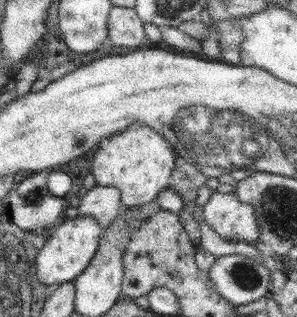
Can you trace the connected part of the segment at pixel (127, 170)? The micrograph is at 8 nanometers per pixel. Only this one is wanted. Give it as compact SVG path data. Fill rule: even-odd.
M134 123L125 131L109 136L96 150L91 171L96 185L113 186L120 191L120 200L126 208L138 208L152 203L158 192L170 184L174 168L174 152L166 139L148 125Z

